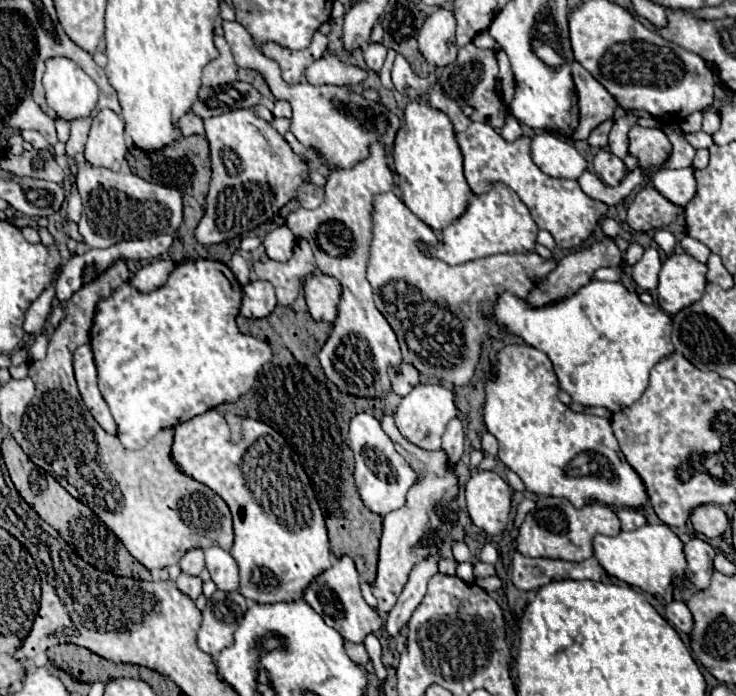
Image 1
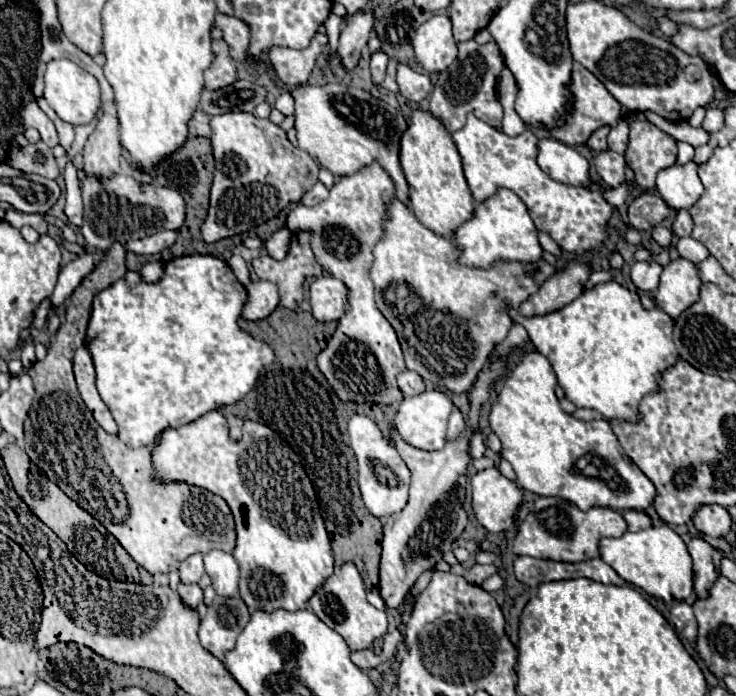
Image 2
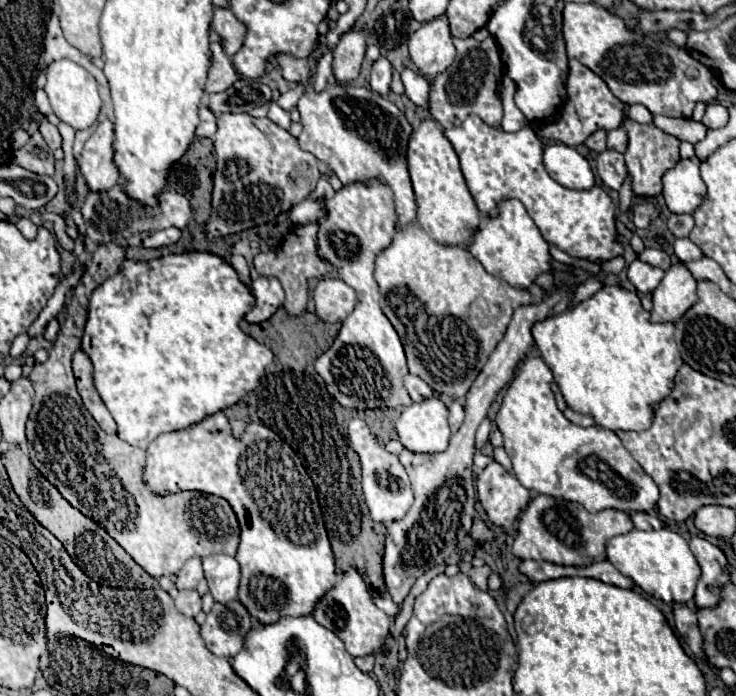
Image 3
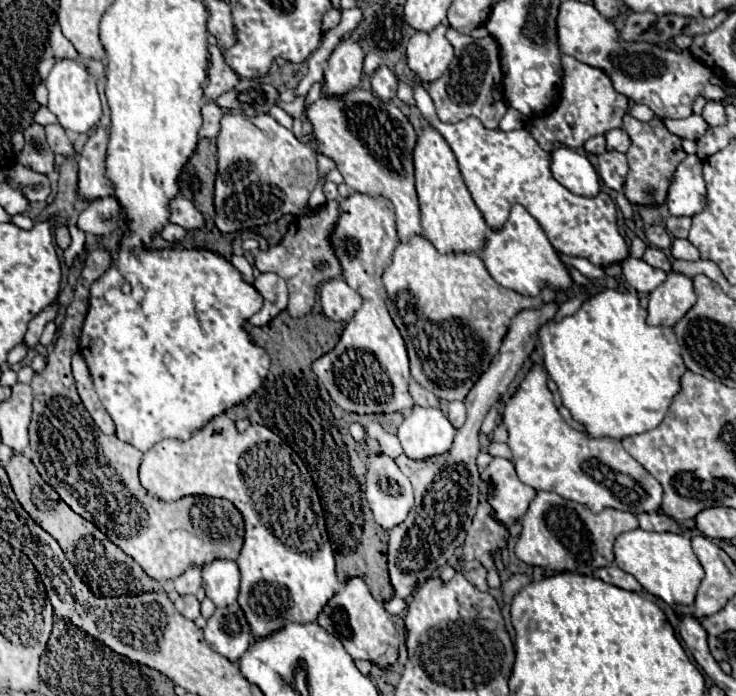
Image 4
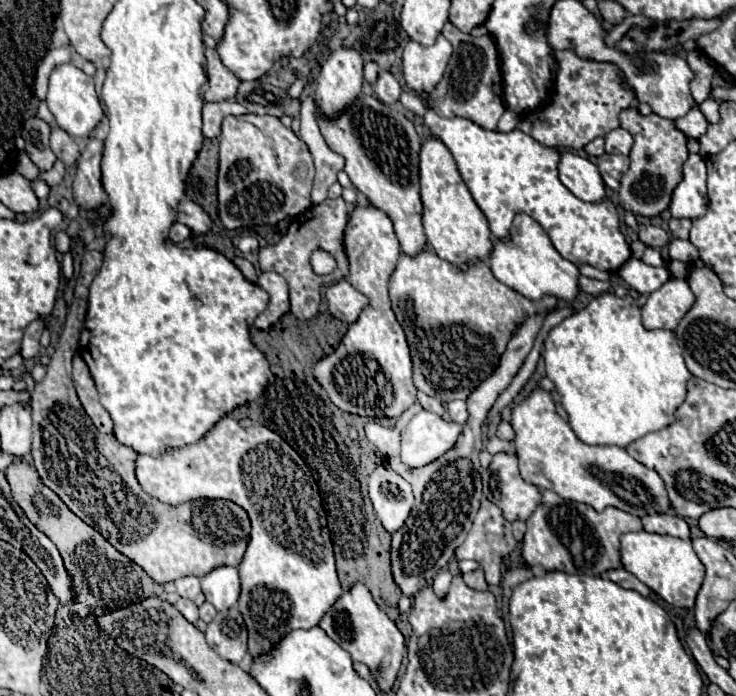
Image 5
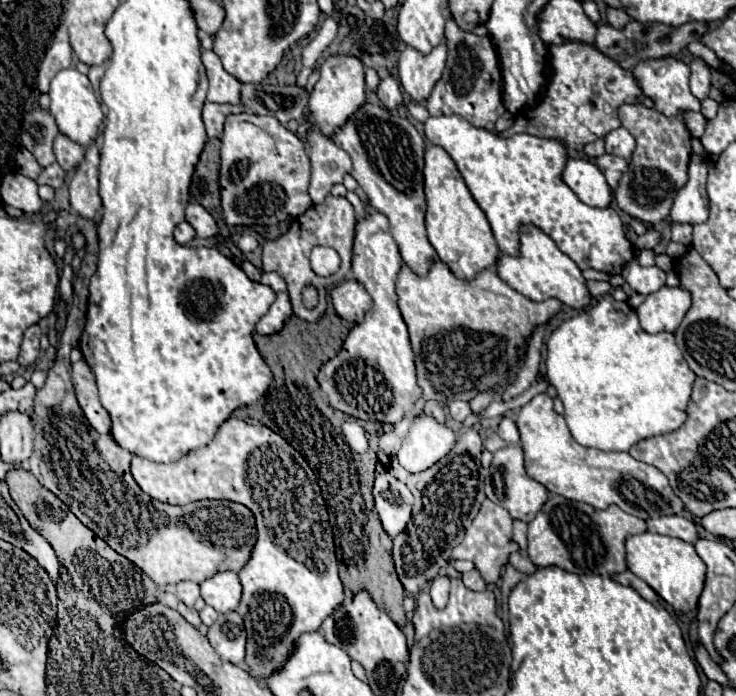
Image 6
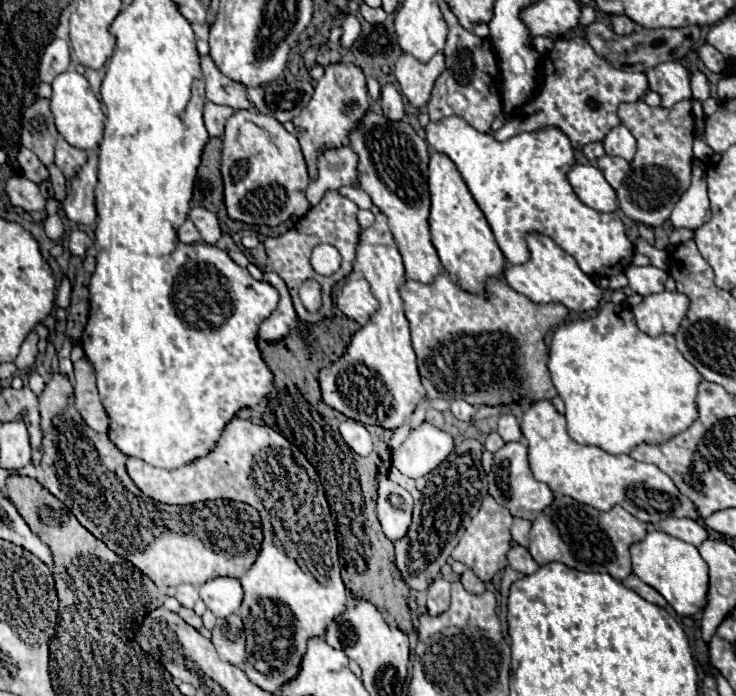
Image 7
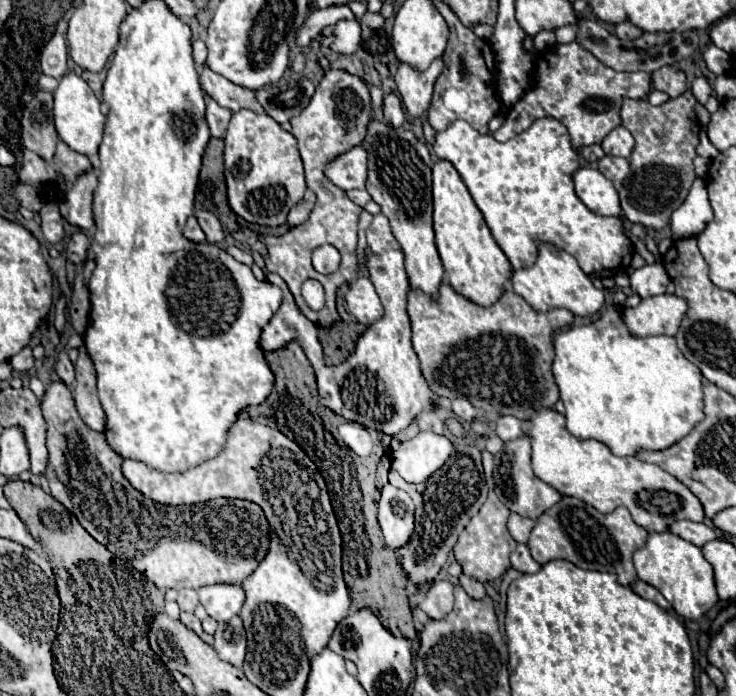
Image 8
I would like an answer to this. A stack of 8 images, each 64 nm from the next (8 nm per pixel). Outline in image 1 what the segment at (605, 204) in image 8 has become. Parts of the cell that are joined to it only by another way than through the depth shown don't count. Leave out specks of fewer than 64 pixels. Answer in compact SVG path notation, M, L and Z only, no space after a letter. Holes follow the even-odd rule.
M542 132L532 138L530 156L534 164L552 178L578 180L578 176L586 170L586 160L578 154L578 150L568 140L550 132Z

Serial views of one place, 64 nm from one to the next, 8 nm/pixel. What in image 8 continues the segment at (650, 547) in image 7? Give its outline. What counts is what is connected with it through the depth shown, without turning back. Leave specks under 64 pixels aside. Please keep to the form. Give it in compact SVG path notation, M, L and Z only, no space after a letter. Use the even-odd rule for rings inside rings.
M650 532L646 544L634 552L634 568L638 578L660 590L676 614L684 618L700 618L718 602L712 566L702 556L702 550L672 532Z

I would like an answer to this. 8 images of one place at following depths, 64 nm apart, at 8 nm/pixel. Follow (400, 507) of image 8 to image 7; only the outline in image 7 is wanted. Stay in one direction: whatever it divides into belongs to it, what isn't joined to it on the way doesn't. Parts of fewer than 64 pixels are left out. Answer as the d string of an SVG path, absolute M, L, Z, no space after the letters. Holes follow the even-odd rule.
M382 478L378 482L378 520L382 524L384 534L396 542L408 530L412 522L412 496L406 488L392 482L390 478Z

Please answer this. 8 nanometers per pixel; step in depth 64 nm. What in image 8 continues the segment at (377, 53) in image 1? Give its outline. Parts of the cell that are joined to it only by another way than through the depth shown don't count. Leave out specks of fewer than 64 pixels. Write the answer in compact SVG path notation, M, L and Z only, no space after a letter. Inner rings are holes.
M388 92L384 96L384 118L394 126L394 128L400 128L406 120L406 114L404 114L404 108L402 108L402 102L400 98L394 94L394 92Z

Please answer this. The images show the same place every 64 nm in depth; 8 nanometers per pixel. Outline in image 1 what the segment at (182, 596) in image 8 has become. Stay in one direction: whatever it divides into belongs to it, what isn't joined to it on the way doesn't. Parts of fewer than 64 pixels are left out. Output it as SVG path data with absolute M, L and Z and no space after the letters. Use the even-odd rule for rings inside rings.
M192 548L192 550L188 550L184 556L182 556L182 560L180 560L180 568L182 568L182 572L186 572L186 574L200 574L202 572L202 568L204 568L204 550L202 548Z

